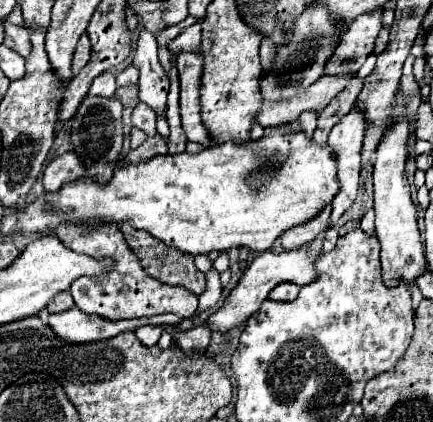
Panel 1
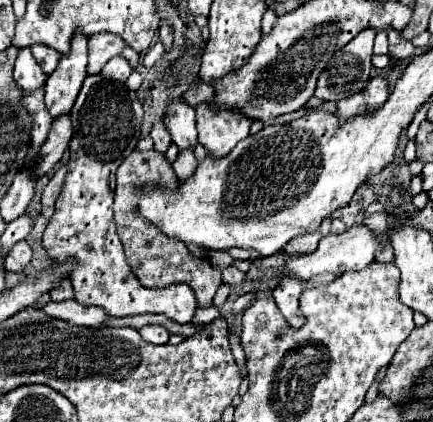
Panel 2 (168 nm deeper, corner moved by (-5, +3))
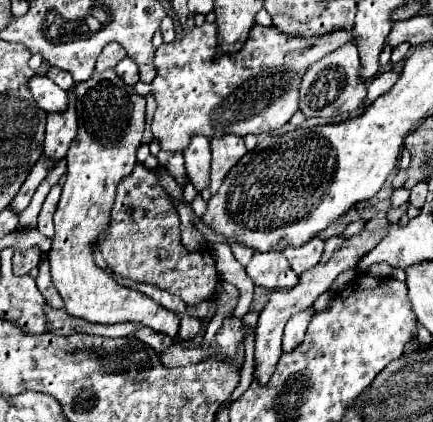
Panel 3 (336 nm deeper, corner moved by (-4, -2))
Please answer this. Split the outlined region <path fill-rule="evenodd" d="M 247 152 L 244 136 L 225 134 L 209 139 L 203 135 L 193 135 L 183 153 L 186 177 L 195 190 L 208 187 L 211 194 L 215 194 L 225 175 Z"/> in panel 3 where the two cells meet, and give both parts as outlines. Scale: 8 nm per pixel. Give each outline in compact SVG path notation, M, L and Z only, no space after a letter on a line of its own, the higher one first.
M225 134L216 139L210 139L211 166L208 189L215 194L224 181L225 175L232 171L234 164L239 162L248 151L244 136Z
M193 135L188 148L184 150L183 159L186 177L197 191L209 185L211 157L210 139L203 135Z

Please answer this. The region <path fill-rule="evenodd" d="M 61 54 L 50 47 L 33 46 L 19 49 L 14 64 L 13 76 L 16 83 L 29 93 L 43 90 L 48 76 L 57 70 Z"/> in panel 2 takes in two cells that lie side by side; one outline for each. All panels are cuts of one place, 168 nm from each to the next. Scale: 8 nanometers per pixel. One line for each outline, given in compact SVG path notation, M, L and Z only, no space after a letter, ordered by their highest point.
M33 46L31 50L32 56L34 56L36 62L39 63L42 71L51 75L54 70L57 70L58 63L61 59L61 54L58 54L58 51L45 46Z
M23 48L19 49L13 76L23 91L33 93L37 90L43 90L49 75L42 71L39 63L32 56L31 48Z

